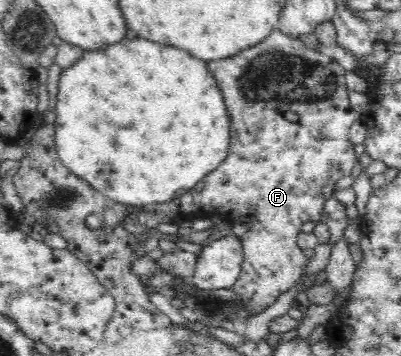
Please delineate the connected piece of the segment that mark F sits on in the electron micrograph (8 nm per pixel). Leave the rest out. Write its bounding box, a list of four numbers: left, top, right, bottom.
[137,29,360,316]

